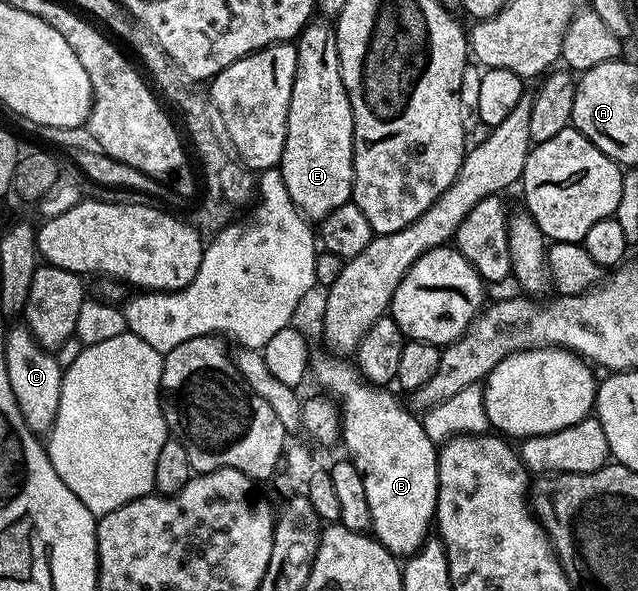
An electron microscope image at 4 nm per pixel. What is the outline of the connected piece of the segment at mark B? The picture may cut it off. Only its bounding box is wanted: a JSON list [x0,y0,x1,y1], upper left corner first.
[311,354,438,558]

